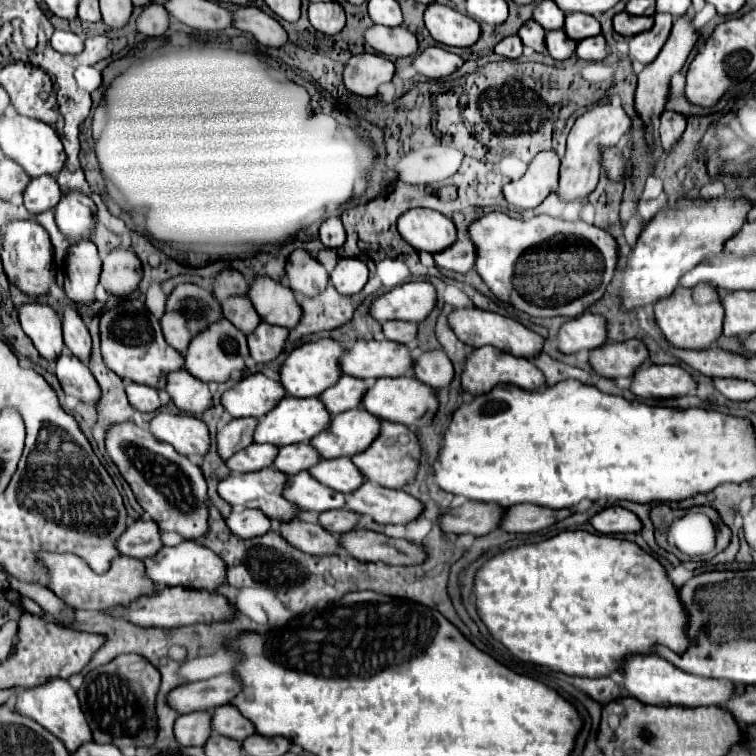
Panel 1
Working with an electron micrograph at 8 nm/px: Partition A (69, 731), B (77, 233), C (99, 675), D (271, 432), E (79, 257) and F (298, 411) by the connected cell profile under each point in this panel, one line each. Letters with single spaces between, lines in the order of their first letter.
A
B
C
D F
E

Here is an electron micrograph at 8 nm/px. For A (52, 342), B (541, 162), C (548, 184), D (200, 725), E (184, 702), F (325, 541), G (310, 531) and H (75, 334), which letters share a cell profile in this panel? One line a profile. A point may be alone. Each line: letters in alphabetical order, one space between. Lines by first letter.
A
B C
D
E
F G
H

